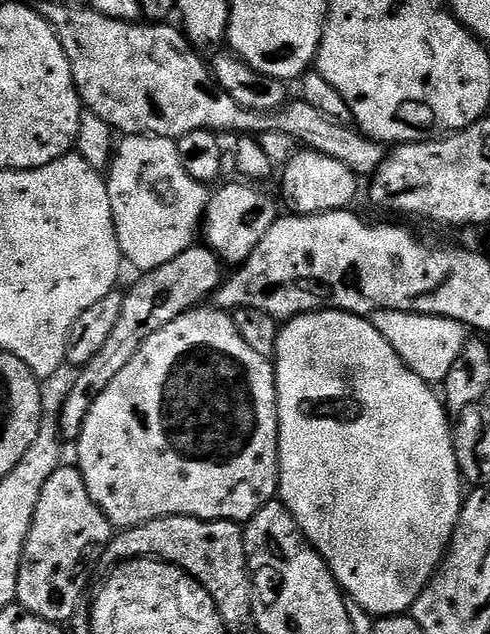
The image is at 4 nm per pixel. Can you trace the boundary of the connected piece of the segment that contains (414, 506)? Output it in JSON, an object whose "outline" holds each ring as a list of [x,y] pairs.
{"outline":[[[310,311],[308,315],[296,315],[294,319],[288,320],[277,332],[275,370],[277,372],[277,470],[279,472],[280,502],[285,504],[285,508],[291,513],[291,517],[295,517],[295,521],[299,525],[299,529],[305,535],[306,541],[321,554],[323,561],[329,567],[329,572],[337,578],[337,586],[341,588],[342,592],[344,592],[350,600],[361,605],[366,613],[372,617],[406,614],[406,612],[412,608],[415,600],[421,596],[421,591],[426,587],[430,579],[432,579],[438,567],[441,566],[445,552],[449,550],[449,542],[453,536],[453,530],[457,524],[457,518],[461,512],[463,502],[463,490],[461,491],[461,487],[463,488],[463,480],[457,468],[457,462],[455,461],[451,419],[445,410],[442,396],[438,394],[438,392],[436,395],[436,393],[433,392],[436,390],[434,390],[430,384],[425,383],[423,377],[416,375],[399,357],[399,353],[395,353],[395,349],[391,349],[391,345],[387,345],[387,341],[383,341],[379,329],[375,329],[368,318],[359,315],[349,315],[346,311]]]}

